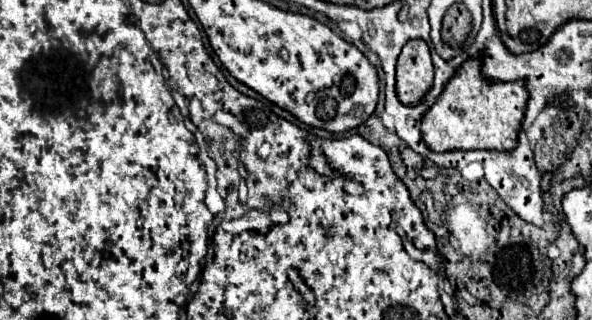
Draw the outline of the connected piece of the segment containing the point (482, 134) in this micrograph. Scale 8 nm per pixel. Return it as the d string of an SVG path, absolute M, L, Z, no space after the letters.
M468 59L459 73L447 83L439 101L427 111L423 119L423 139L433 151L451 149L499 149L515 147L519 123L523 121L523 107L527 105L527 91L523 85L487 85L481 75L481 60Z

